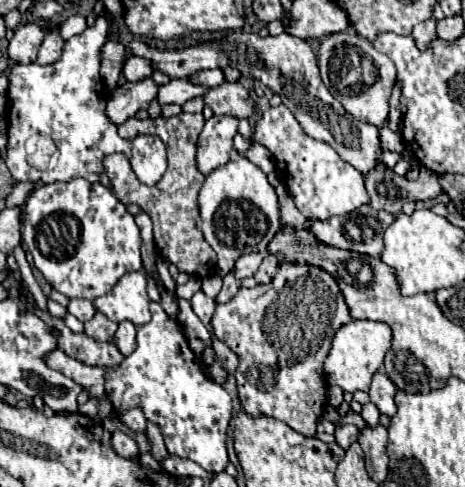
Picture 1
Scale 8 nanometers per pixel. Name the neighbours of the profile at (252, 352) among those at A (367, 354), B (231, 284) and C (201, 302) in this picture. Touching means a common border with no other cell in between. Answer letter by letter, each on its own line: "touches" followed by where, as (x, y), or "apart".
A: touches (329, 351)
B: touches (229, 299)
C: touches (211, 316)

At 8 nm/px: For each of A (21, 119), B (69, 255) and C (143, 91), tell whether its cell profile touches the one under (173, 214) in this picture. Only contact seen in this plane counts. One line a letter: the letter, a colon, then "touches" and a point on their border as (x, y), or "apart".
A: touches (128, 159)
B: touches (117, 197)
C: touches (125, 121)

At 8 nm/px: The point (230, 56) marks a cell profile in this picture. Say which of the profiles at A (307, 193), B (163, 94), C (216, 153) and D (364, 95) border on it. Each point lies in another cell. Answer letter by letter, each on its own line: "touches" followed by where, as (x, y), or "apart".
A: touches (322, 141)
B: touches (180, 78)
C: apart
D: touches (335, 97)

